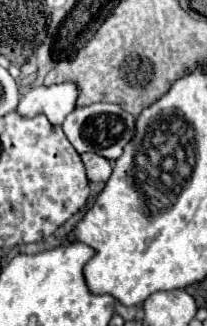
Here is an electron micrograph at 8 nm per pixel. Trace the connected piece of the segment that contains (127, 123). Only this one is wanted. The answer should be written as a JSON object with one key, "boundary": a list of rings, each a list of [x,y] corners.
{"boundary":[[[93,103],[87,107],[77,107],[73,113],[69,113],[63,121],[63,131],[79,153],[93,151],[115,161],[135,133],[135,117],[115,103]]]}

